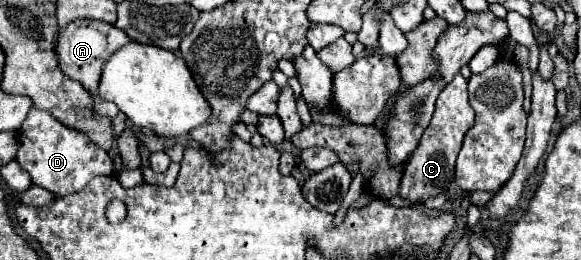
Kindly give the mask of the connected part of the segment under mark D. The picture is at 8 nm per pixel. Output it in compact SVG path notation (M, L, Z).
M40 109L28 111L28 117L18 131L18 141L20 149L16 161L30 173L36 185L56 193L58 197L82 191L94 177L112 175L114 171L114 163L104 149L96 147L82 131L64 127L64 123L60 123L54 115Z

